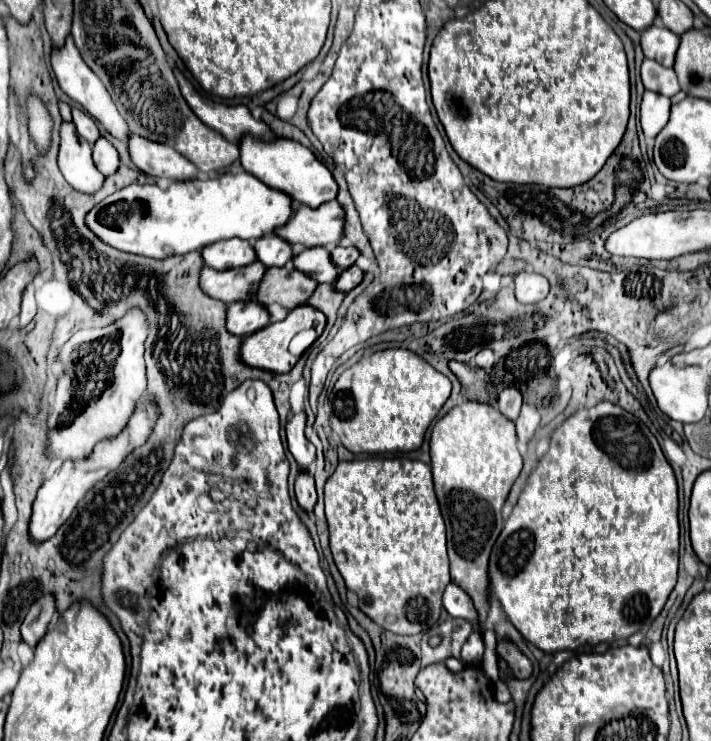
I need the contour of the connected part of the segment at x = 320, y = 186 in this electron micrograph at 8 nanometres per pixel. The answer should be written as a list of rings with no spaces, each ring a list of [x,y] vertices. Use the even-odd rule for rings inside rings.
[[[247,136],[245,140],[241,140],[239,150],[241,150],[239,160],[249,174],[257,176],[263,184],[267,184],[275,190],[283,190],[299,204],[307,204],[309,208],[319,208],[319,204],[325,204],[325,202],[337,198],[339,186],[337,186],[333,174],[329,172],[329,168],[325,164],[321,164],[309,148],[305,148],[303,144],[299,144],[295,140],[287,140],[287,138],[255,140],[255,138]]]

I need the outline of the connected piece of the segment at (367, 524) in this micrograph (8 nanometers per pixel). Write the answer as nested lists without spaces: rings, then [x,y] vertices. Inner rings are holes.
[[[368,457],[339,462],[325,484],[325,516],[333,560],[349,590],[359,596],[359,608],[389,632],[413,636],[427,632],[441,614],[441,596],[449,578],[445,522],[433,492],[431,466],[411,458]]]

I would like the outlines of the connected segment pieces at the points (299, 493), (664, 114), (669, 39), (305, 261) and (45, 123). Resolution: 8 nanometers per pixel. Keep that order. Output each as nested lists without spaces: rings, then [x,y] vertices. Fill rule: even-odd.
[[[299,472],[297,480],[295,480],[295,496],[299,500],[299,504],[311,512],[315,502],[317,502],[317,494],[315,494],[315,482],[313,476],[309,472]]]
[[[645,90],[641,100],[641,128],[647,138],[655,138],[659,134],[659,128],[667,124],[669,108],[671,100],[667,96]]]
[[[651,24],[647,30],[641,32],[641,48],[645,58],[657,60],[667,68],[673,66],[677,46],[679,46],[679,36],[667,30],[665,26]]]
[[[309,248],[299,252],[293,258],[293,266],[321,284],[333,284],[341,272],[331,260],[331,252],[327,248]]]
[[[31,96],[29,102],[29,130],[35,146],[43,152],[49,146],[49,132],[51,132],[51,116],[39,96]]]

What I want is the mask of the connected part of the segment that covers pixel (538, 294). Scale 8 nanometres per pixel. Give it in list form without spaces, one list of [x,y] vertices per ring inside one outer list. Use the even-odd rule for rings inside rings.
[[[519,272],[515,276],[515,296],[521,304],[537,304],[549,292],[549,280],[537,272]]]

